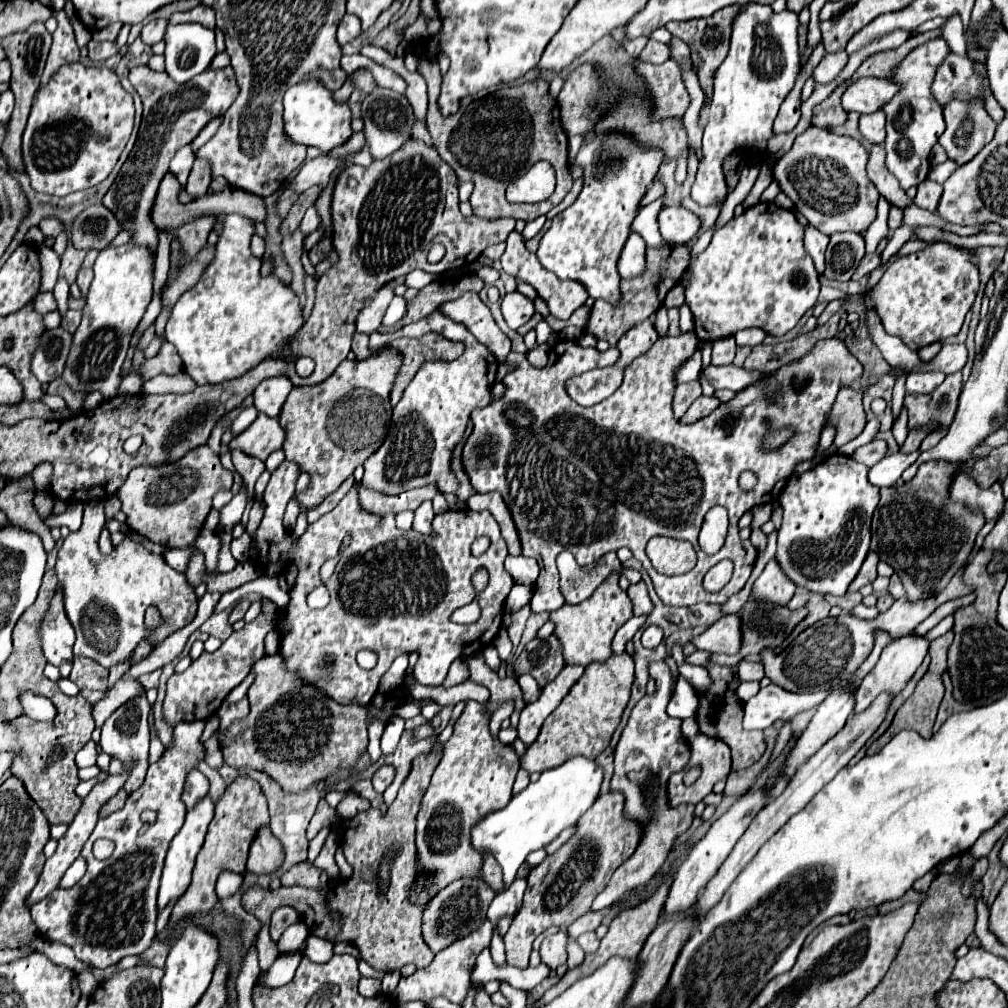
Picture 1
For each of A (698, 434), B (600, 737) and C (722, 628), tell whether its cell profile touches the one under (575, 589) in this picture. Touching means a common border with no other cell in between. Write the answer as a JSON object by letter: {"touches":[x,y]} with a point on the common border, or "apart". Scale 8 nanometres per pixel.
{"A":{"touches":[577,566]},"B":"apart","C":"apart"}

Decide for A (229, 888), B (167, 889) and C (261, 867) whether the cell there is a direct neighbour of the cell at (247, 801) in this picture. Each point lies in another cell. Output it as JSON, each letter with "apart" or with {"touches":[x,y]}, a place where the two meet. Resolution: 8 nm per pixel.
{"A":{"touches":[218,878]},"B":{"touches":[196,856]},"C":{"touches":[252,843]}}

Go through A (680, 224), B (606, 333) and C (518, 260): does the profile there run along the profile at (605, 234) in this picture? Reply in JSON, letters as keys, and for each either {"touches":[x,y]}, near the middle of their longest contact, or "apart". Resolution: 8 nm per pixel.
{"A":"apart","B":{"touches":[609,301]},"C":{"touches":[560,278]}}

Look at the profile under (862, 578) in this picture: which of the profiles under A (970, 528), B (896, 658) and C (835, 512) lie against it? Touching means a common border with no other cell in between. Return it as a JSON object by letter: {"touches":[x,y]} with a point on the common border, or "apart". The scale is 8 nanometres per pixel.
{"A":{"touches":[876,553]},"B":"apart","C":{"touches":[857,573]}}

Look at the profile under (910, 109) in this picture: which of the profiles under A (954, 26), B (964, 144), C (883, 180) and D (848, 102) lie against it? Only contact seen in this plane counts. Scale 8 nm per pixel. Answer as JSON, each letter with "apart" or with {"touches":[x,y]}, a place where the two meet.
{"A":{"touches":[947,42]},"B":{"touches":[945,124]},"C":{"touches":[891,171]},"D":{"touches":[894,94]}}

